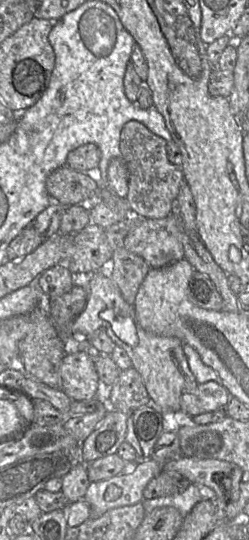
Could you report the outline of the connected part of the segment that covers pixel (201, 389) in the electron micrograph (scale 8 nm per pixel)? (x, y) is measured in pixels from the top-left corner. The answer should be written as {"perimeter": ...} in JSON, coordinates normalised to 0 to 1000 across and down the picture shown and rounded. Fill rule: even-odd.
{"perimeter":[[[835,706],[795,711],[783,719],[747,719],[723,739],[723,761],[755,770],[787,770],[827,763],[900,757],[928,731],[884,709]]]}

